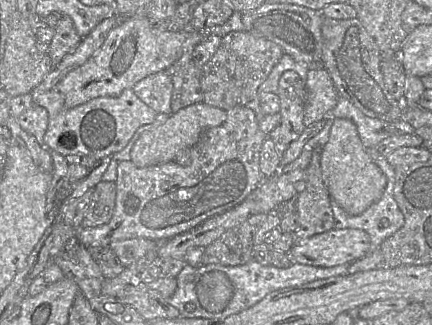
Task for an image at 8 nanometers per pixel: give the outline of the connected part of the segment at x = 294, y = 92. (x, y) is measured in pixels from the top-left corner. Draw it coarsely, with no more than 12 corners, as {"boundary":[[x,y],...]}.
{"boundary":[[285,71],[280,122],[267,136],[282,155],[306,127],[305,84]]}

